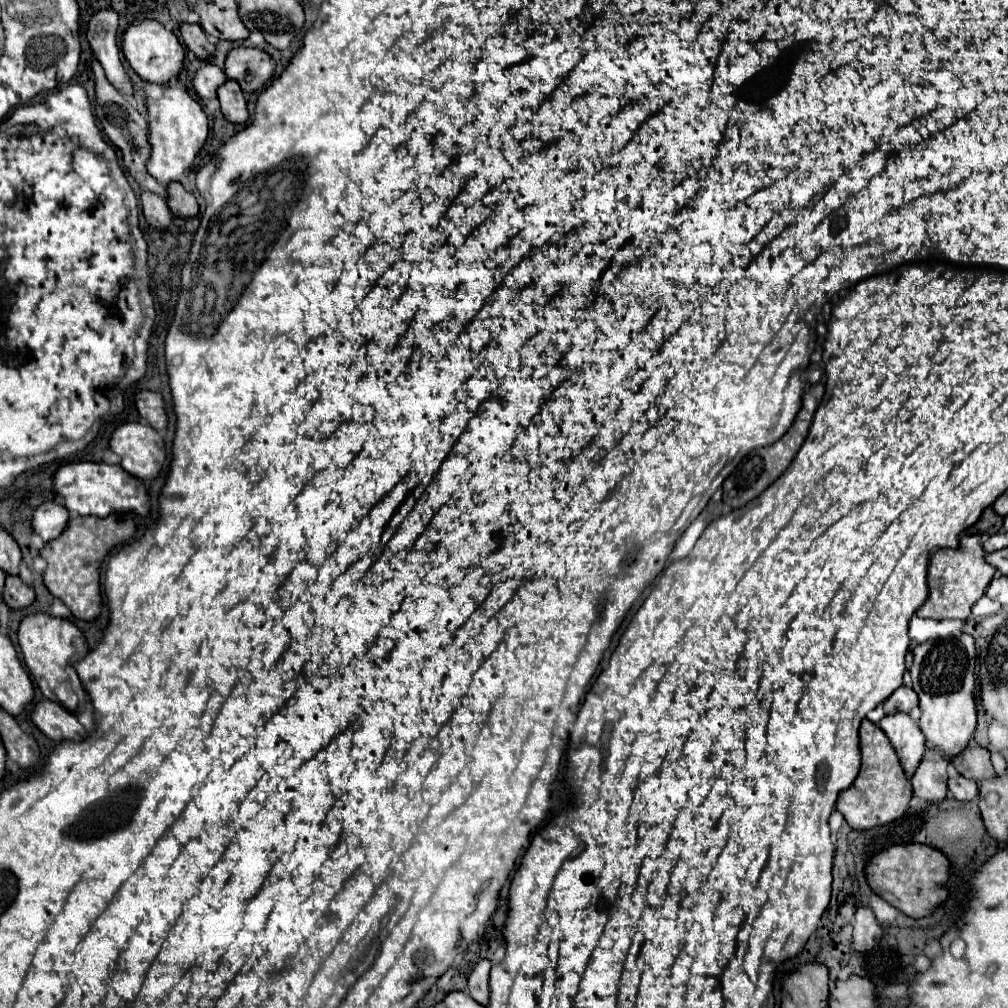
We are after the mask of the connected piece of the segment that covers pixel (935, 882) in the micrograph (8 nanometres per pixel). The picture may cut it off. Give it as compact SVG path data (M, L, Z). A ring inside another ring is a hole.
M893 844L873 854L865 864L865 878L871 890L911 918L923 918L945 898L941 886L947 882L949 860L927 844Z

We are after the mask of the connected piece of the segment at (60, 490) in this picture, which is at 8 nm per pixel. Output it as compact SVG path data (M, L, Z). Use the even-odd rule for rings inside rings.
M73 462L59 466L53 478L53 492L63 498L63 508L77 516L107 516L109 512L131 510L145 516L149 512L143 482L129 476L121 466L109 466L103 462Z

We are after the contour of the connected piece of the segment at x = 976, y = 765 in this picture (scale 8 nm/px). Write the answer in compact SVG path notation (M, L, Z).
M971 742L965 752L953 756L951 764L955 766L955 770L959 774L963 774L965 778L973 778L973 780L985 780L985 778L993 778L995 770L991 766L989 760L989 750L985 750L983 746Z

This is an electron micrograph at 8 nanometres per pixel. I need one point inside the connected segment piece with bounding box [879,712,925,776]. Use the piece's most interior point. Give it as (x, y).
(905, 735)

